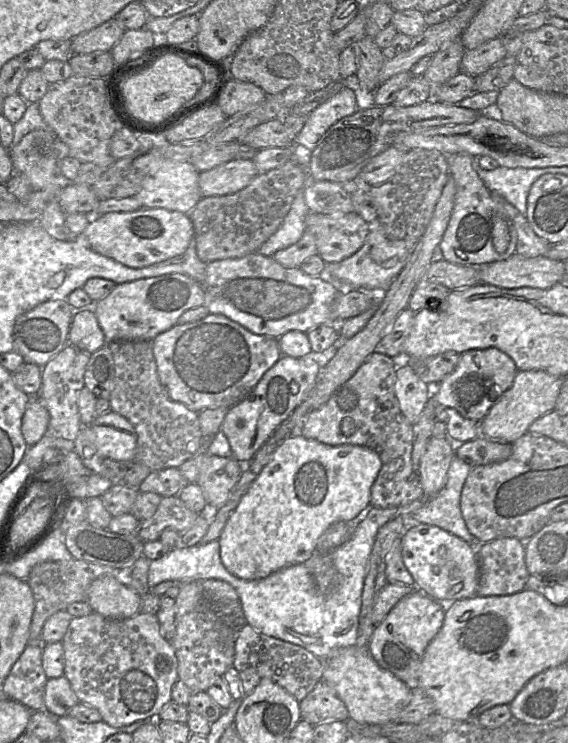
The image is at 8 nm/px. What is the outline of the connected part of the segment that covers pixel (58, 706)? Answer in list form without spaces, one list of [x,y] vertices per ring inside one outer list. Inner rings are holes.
[[[62,675],[47,680],[44,693],[46,710],[54,716],[68,716],[69,710],[80,701],[68,679]]]

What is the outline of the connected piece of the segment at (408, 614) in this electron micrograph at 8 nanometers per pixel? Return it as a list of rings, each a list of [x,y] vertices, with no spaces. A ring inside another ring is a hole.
[[[420,590],[400,599],[384,620],[375,626],[368,643],[369,652],[378,665],[407,685],[416,683],[424,652],[444,623],[445,604]]]

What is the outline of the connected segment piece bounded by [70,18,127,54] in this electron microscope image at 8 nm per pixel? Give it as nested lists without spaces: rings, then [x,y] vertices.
[[[115,18],[70,39],[74,54],[110,52],[127,29]]]

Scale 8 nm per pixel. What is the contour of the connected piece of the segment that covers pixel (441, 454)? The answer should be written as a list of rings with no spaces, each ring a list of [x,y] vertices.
[[[431,437],[421,457],[418,476],[425,498],[436,495],[445,485],[455,443],[447,437]]]

